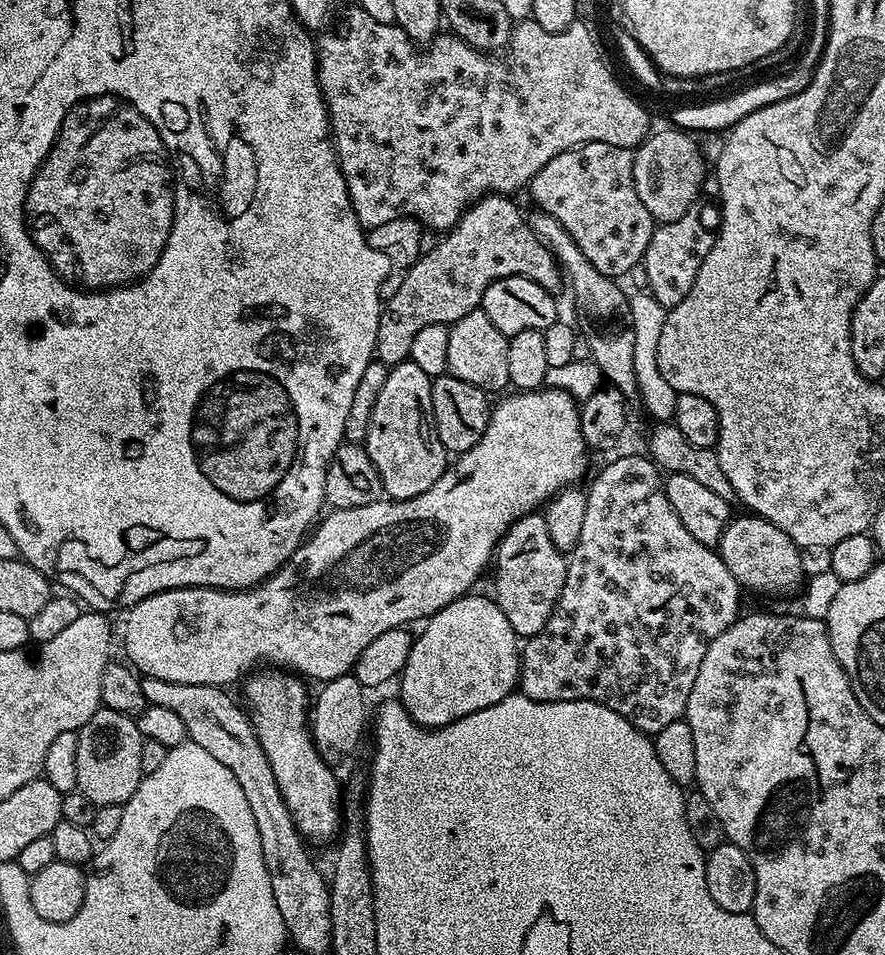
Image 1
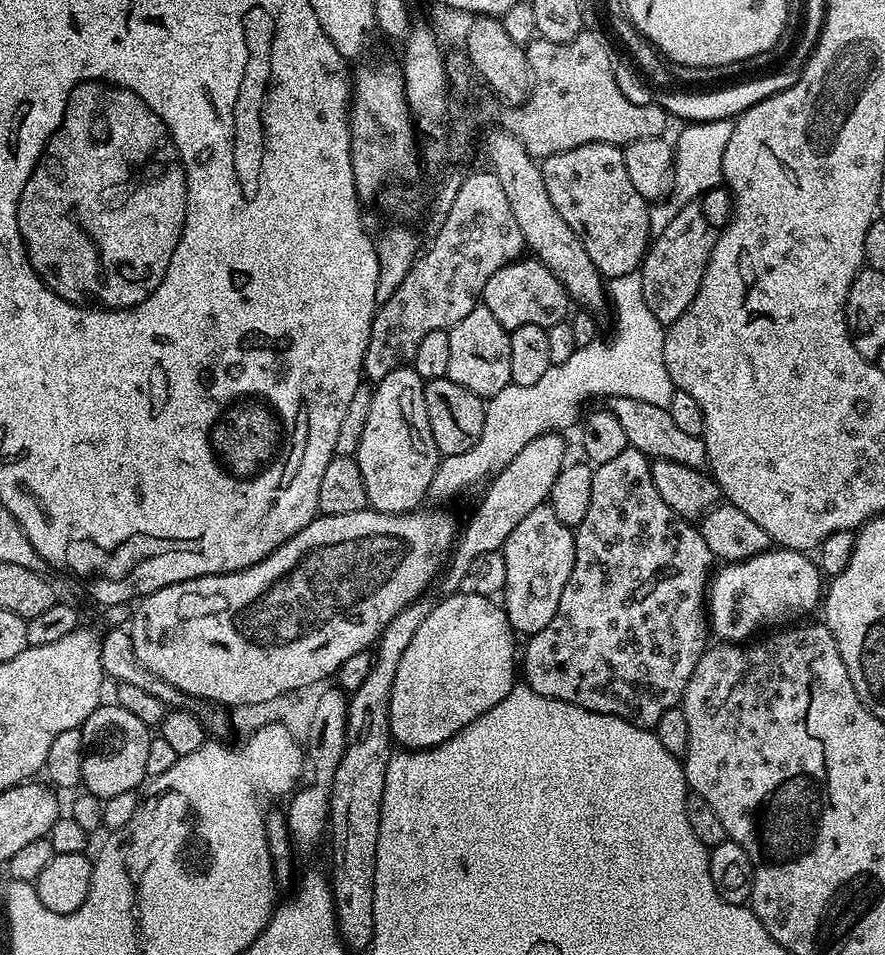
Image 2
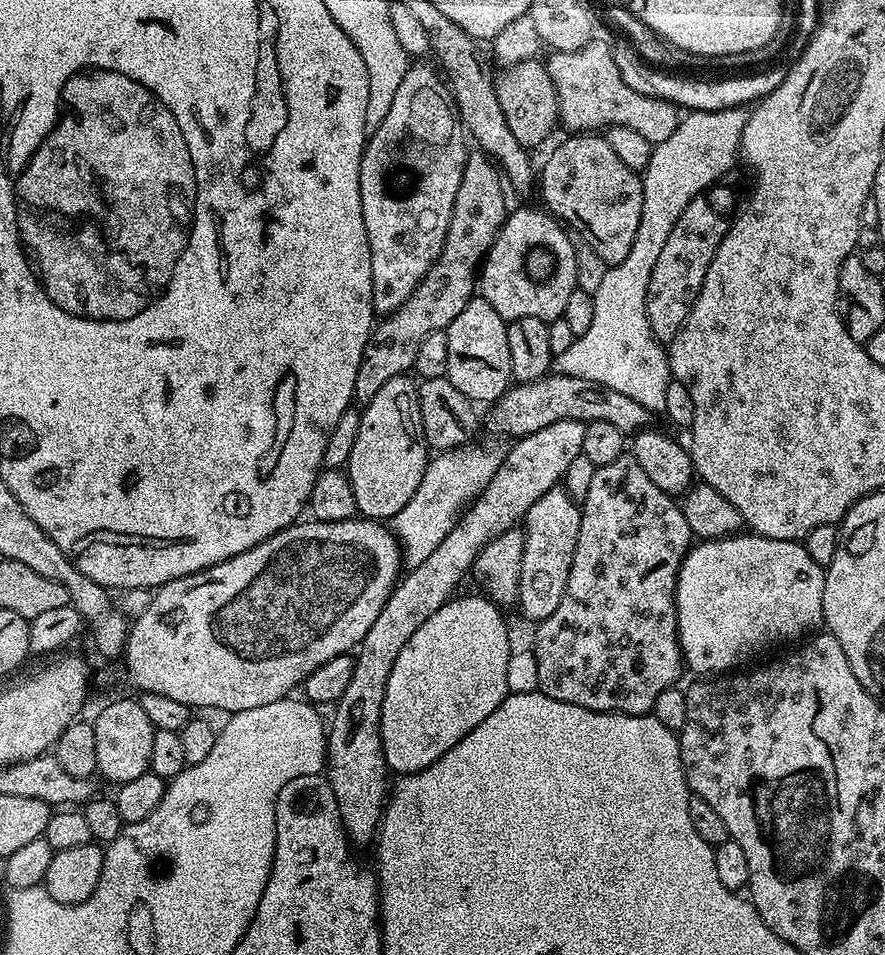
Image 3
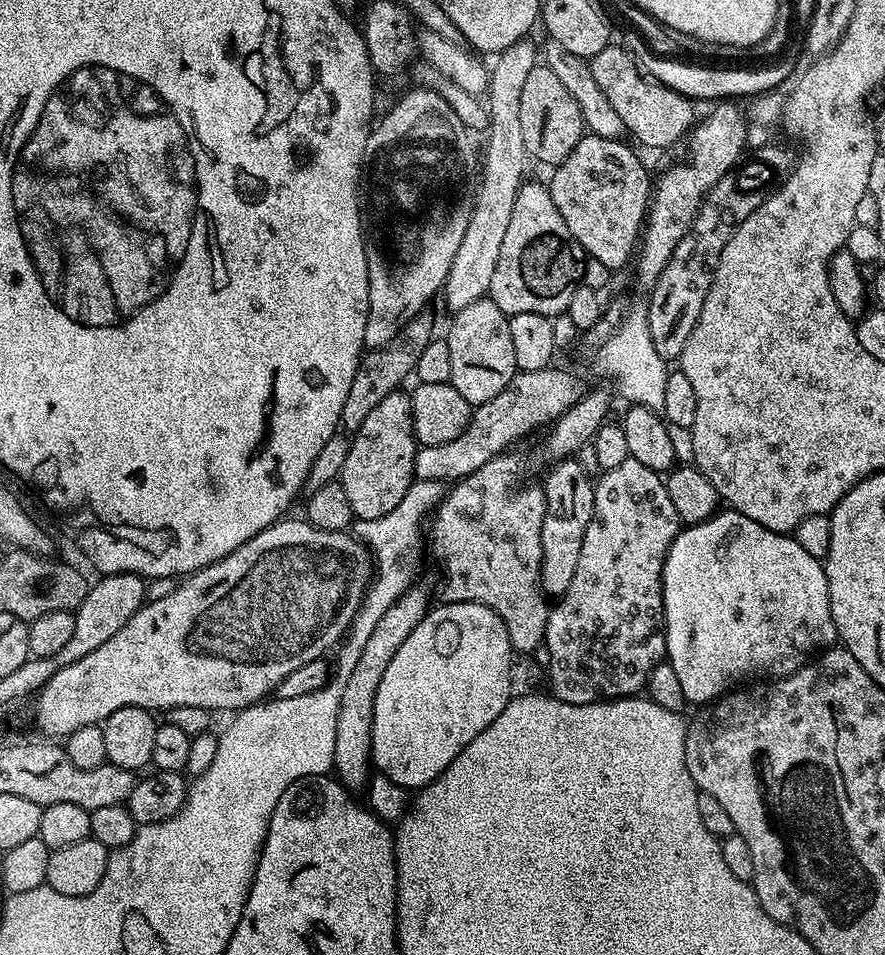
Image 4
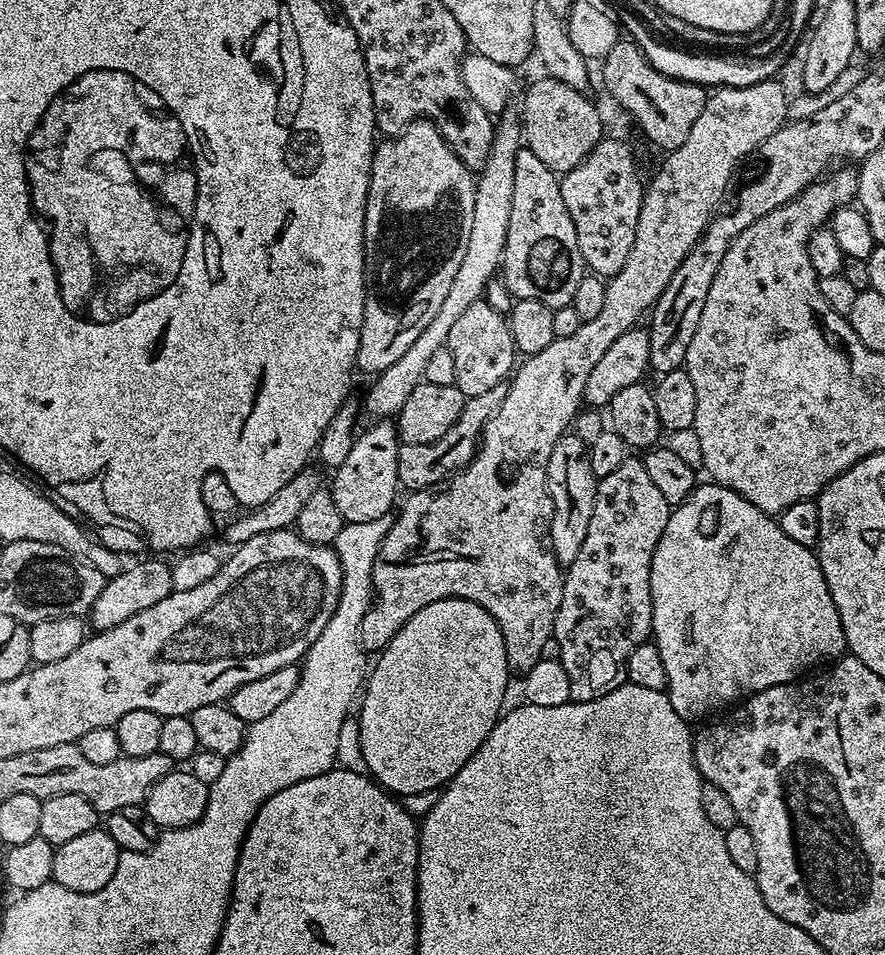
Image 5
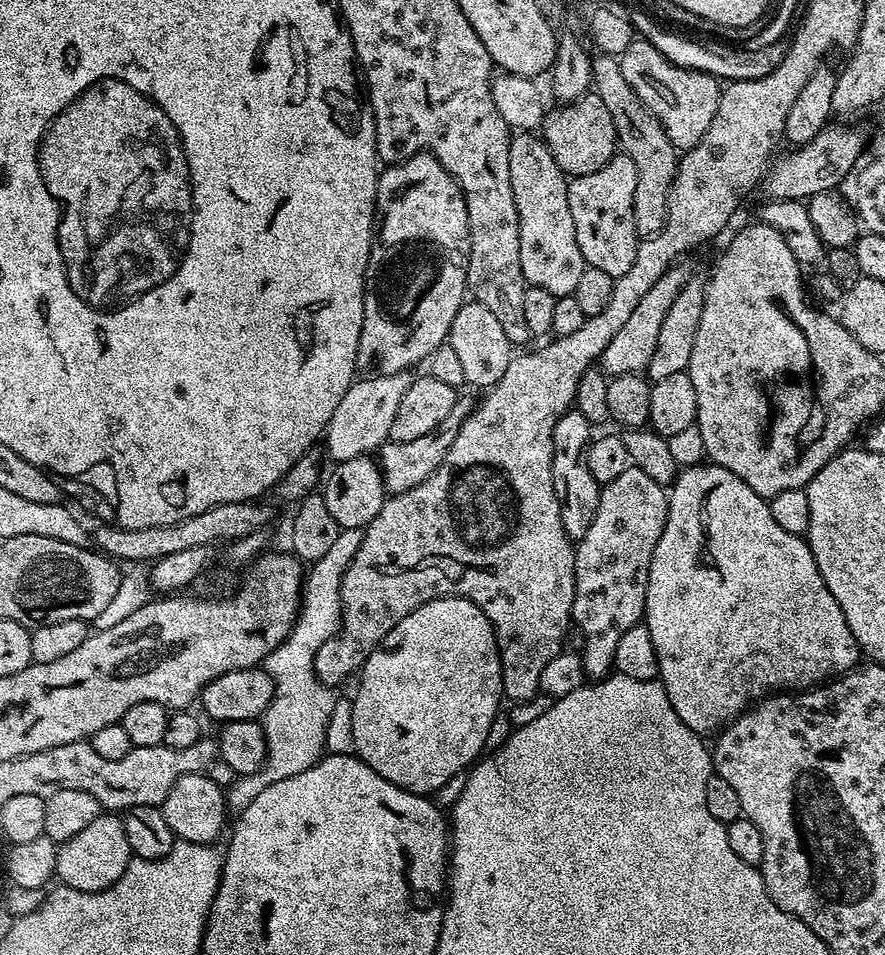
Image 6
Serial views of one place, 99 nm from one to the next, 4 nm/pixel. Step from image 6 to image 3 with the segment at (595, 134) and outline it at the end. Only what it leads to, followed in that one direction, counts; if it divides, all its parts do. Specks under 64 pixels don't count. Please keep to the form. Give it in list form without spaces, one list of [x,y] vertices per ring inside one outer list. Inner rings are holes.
[[[536,60],[518,62],[503,69],[504,73],[495,77],[496,93],[498,94],[498,106],[502,106],[502,114],[510,126],[510,134],[518,138],[518,142],[529,150],[535,150],[555,128],[558,128],[560,119],[560,107],[558,106],[558,94],[554,90],[554,82],[550,82],[548,69],[543,63]]]

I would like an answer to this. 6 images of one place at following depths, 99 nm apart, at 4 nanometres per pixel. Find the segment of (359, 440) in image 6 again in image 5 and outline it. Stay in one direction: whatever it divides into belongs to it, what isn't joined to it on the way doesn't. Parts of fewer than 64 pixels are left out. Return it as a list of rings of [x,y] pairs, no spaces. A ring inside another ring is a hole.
[[[501,117],[493,127],[490,154],[477,177],[473,225],[470,226],[469,241],[466,242],[465,257],[458,266],[458,272],[454,274],[449,293],[446,294],[445,301],[442,302],[434,320],[422,330],[422,334],[410,349],[398,358],[394,366],[388,367],[373,379],[375,381],[362,402],[365,413],[372,415],[372,418],[390,418],[400,412],[407,395],[423,381],[427,361],[431,359],[431,355],[447,345],[450,329],[454,326],[455,320],[459,319],[463,311],[472,306],[474,301],[483,297],[489,281],[497,275],[501,267],[506,230],[509,229],[510,206],[513,205],[514,158],[522,147],[521,127],[517,121],[515,124],[512,119],[506,117]]]

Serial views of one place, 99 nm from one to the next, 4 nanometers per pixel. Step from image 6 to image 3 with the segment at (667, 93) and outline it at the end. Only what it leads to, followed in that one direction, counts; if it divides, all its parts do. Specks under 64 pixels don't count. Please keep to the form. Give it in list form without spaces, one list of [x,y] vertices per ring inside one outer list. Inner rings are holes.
[[[594,38],[582,50],[573,52],[552,52],[546,60],[548,77],[554,82],[554,90],[558,94],[560,107],[559,123],[564,124],[572,134],[592,134],[609,126],[624,126],[635,130],[655,146],[666,142],[670,134],[680,125],[681,109],[665,100],[646,98],[646,94],[638,94],[630,90],[626,82],[622,82],[618,74],[618,66],[614,64],[612,44],[609,41]]]

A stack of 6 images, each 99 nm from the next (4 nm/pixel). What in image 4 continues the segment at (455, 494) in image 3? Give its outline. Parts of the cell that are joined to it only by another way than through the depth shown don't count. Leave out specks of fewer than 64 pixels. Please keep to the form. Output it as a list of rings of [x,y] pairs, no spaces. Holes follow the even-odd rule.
[[[413,479],[406,494],[402,494],[402,502],[398,502],[398,506],[394,506],[394,510],[382,514],[382,518],[355,521],[354,535],[356,539],[374,553],[376,561],[368,591],[365,592],[364,600],[354,614],[346,639],[339,645],[340,657],[337,658],[336,664],[334,660],[334,672],[335,675],[337,672],[337,677],[346,677],[350,674],[350,670],[354,670],[354,665],[358,663],[358,657],[362,654],[362,649],[366,646],[366,641],[370,638],[374,626],[382,618],[382,614],[386,614],[386,610],[390,610],[392,603],[407,588],[412,587],[417,579],[416,567],[420,564],[420,519],[424,515],[427,517],[439,505],[444,498],[445,491],[445,485],[441,481],[430,482],[429,480]]]

